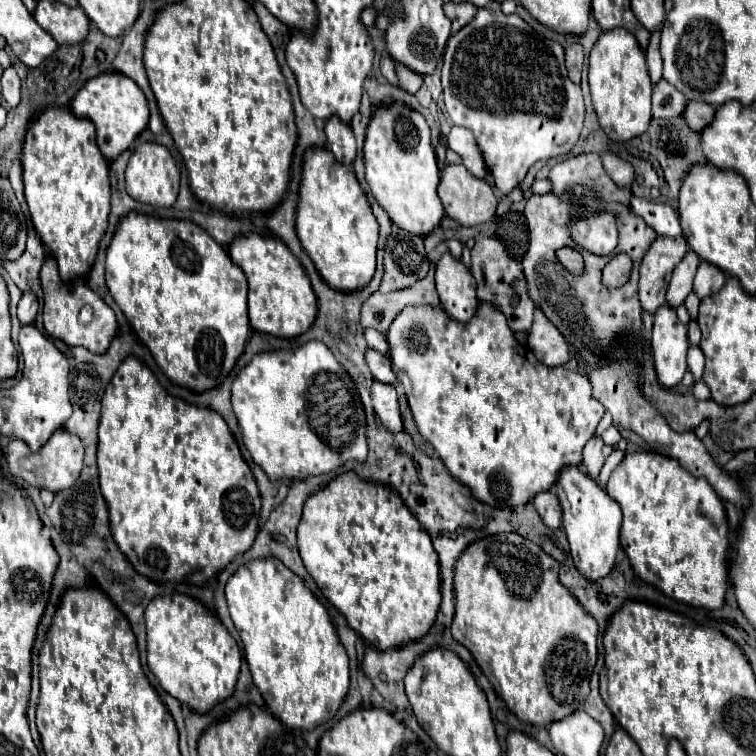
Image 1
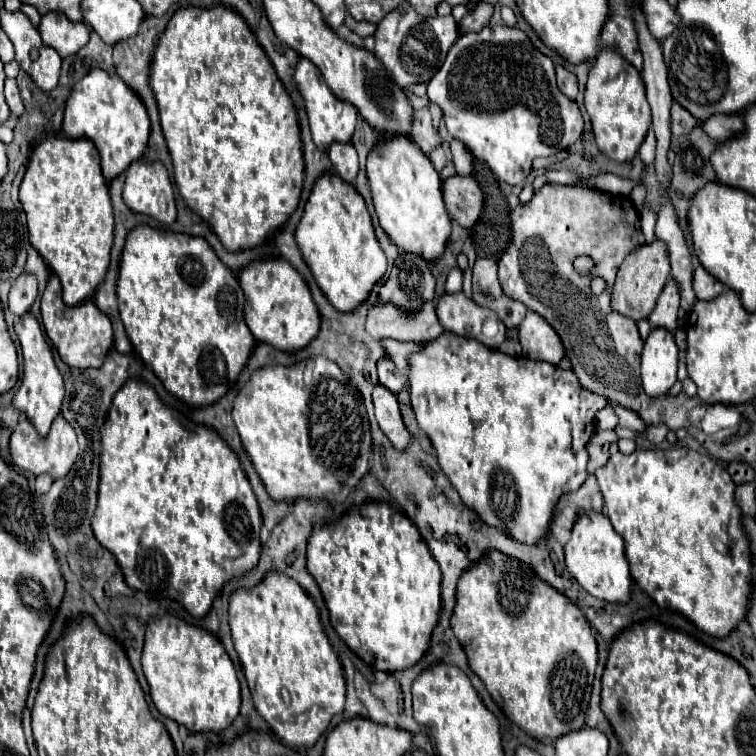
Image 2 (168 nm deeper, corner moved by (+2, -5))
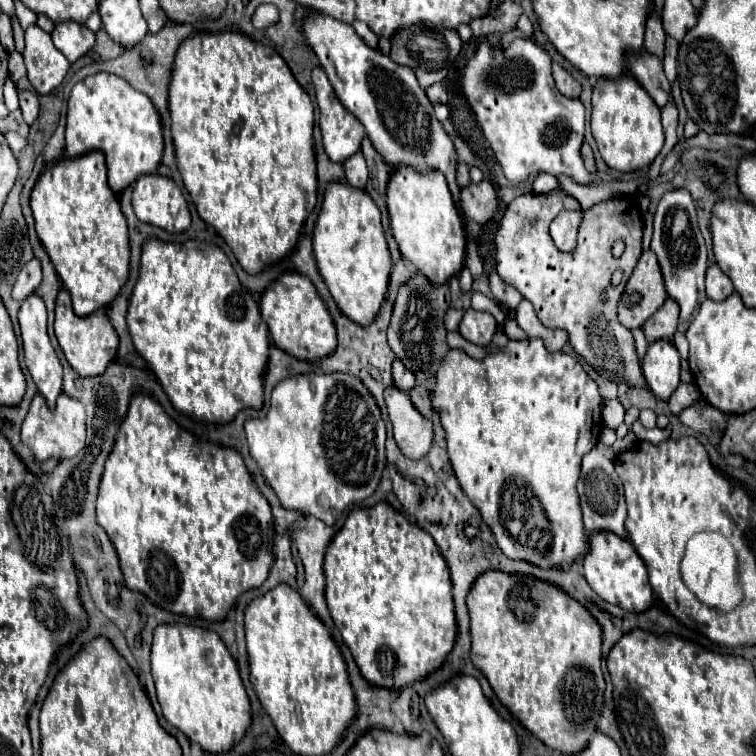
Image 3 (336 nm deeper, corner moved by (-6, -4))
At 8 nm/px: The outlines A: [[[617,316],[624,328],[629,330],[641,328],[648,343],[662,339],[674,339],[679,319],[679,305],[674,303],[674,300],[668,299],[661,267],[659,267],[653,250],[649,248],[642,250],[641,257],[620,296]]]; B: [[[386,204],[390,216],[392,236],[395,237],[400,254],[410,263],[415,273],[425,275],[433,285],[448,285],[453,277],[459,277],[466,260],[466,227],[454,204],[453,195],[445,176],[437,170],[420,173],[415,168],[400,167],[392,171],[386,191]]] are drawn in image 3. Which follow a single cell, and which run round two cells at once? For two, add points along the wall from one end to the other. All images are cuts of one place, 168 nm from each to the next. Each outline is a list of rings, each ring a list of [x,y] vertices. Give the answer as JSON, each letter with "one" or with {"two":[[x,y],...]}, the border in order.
{"A":{"two":[[668,299],[654,313],[641,327]]},"B":"one"}

